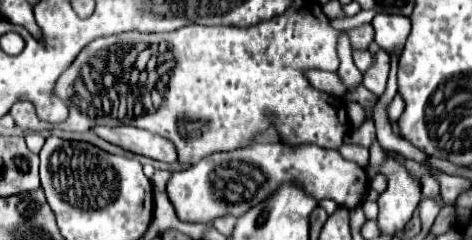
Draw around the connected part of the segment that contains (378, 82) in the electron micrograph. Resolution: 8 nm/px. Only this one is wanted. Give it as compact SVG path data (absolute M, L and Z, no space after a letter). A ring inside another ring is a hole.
M379 49L377 53L373 53L373 65L363 73L363 85L371 93L381 97L387 85L387 75L389 75L389 53Z

